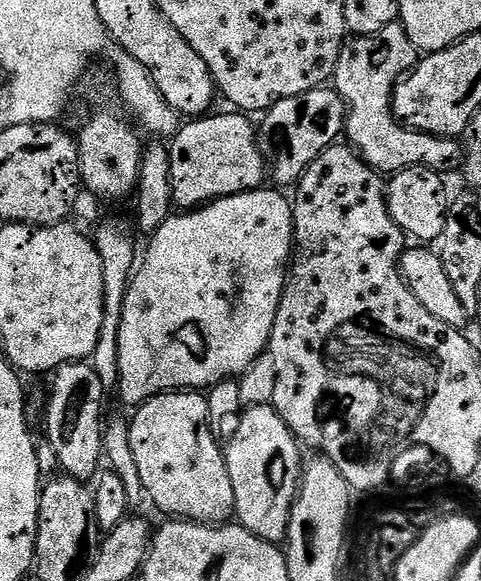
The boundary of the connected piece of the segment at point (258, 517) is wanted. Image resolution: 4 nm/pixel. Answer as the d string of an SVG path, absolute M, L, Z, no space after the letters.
M271 405L249 406L240 415L238 431L227 440L224 460L228 463L230 481L234 485L235 518L238 520L239 526L245 527L250 533L254 533L258 538L264 539L268 543L280 545L285 542L292 502L296 499L296 492L300 490L300 476L302 474L300 451L302 452L302 447L296 436L292 434L286 421L282 421L280 414Z

